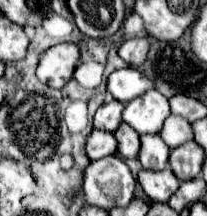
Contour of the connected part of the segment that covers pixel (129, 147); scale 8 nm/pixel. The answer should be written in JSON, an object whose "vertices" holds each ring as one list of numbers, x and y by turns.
{"vertices":[[122,123,114,135,118,139,118,153,124,159,136,159,138,151,140,151,140,135,126,123]]}

